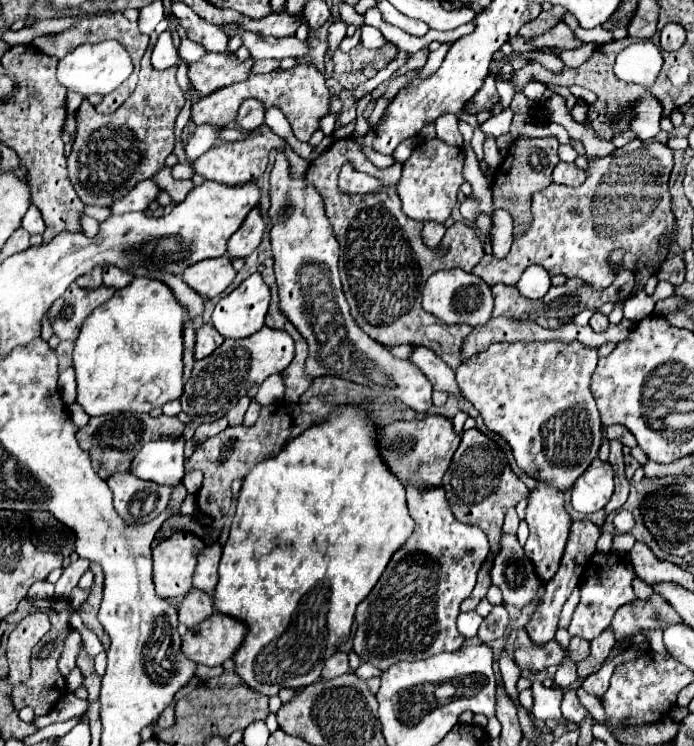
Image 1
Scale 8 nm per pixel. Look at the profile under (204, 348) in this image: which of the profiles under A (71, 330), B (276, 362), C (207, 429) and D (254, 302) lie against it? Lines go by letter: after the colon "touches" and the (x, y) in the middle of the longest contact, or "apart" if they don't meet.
A: apart
B: touches (212, 352)
C: apart
D: touches (216, 330)

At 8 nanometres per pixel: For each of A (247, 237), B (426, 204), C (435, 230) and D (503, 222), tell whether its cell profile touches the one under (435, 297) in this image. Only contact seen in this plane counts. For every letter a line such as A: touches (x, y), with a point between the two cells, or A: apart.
A: apart
B: apart
C: apart
D: apart

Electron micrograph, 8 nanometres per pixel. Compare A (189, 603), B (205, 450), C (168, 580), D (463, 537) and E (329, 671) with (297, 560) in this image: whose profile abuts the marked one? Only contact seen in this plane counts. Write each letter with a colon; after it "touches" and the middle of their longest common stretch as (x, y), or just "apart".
A: touches (212, 602)
B: touches (266, 458)
C: apart
D: touches (392, 554)
E: touches (322, 668)

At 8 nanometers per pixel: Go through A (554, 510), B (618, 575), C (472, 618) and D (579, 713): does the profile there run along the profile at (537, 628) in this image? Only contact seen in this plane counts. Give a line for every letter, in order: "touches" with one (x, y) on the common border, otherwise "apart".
A: touches (562, 554)
B: touches (584, 568)
C: apart
D: apart

